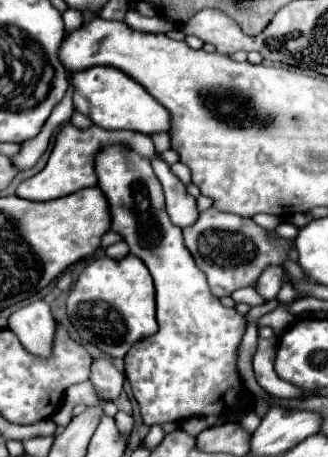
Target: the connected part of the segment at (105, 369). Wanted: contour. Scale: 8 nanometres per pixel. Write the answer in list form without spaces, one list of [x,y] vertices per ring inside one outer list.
[[[95,359],[91,365],[91,383],[101,399],[115,401],[123,391],[123,373],[119,373],[107,359]]]

